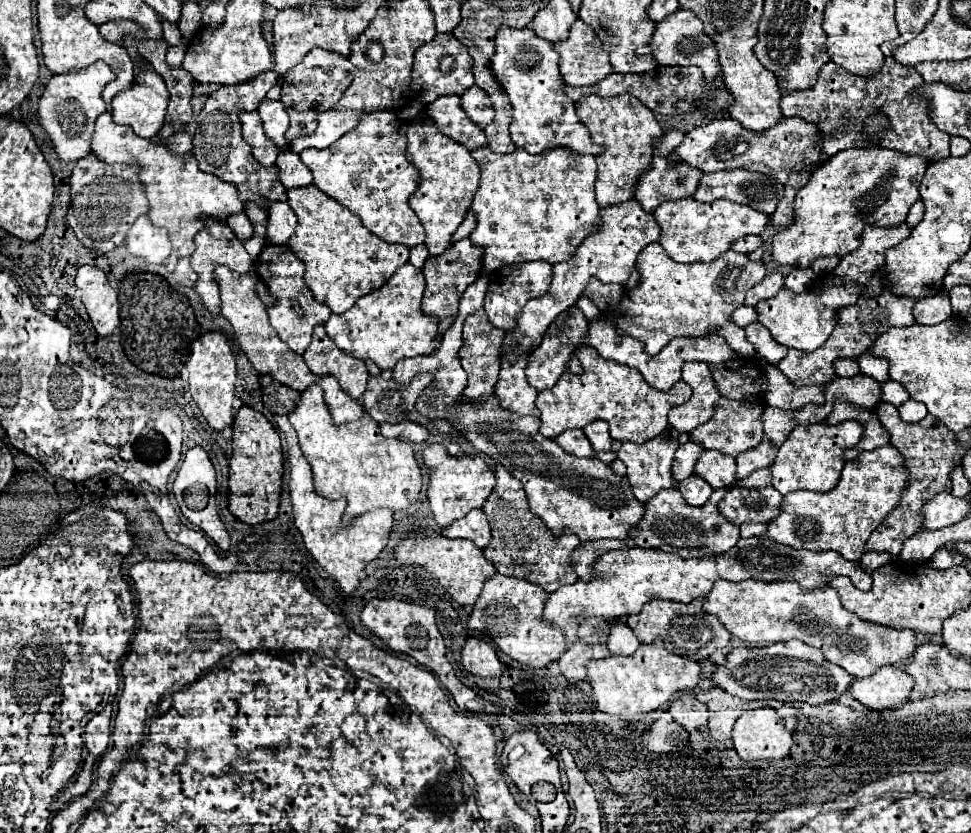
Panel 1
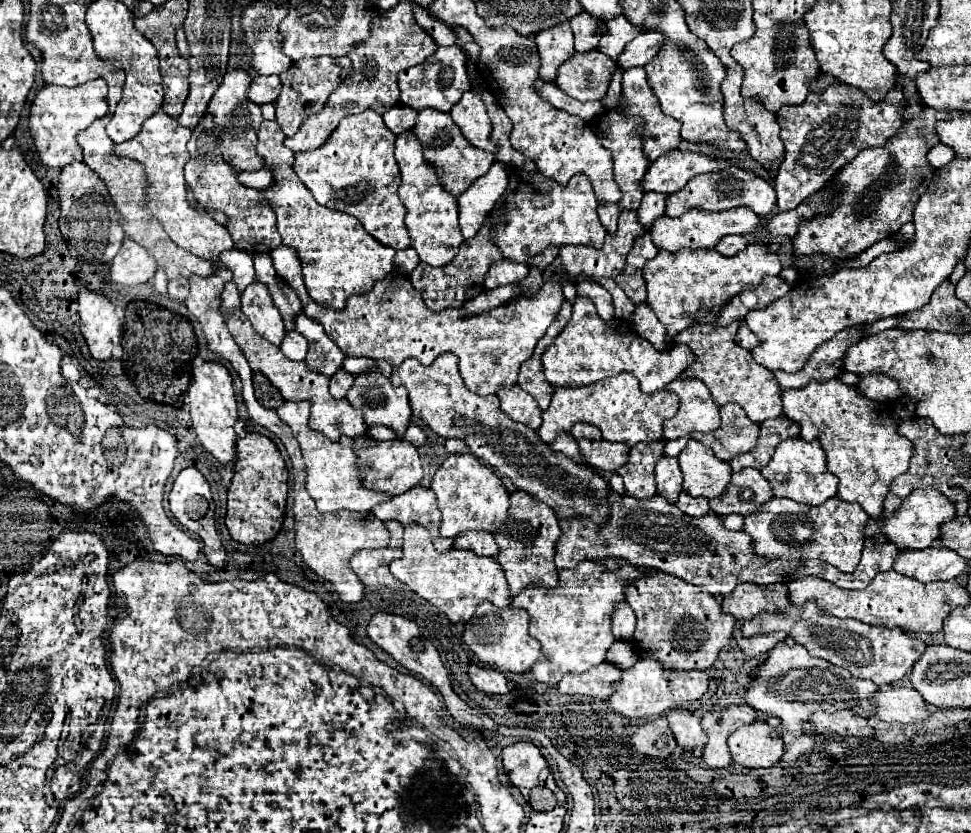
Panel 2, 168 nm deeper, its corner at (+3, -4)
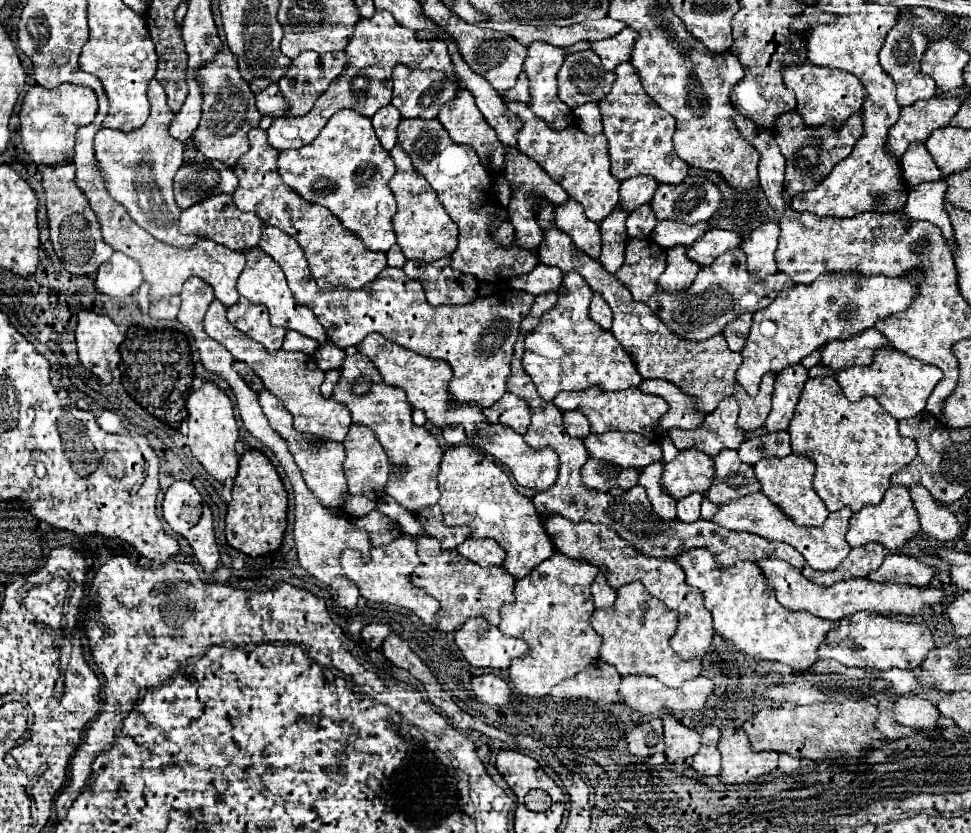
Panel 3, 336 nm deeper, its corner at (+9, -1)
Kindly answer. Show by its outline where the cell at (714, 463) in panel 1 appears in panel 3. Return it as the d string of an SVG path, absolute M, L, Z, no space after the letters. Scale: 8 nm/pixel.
M683 450L679 456L665 464L661 488L681 500L693 492L705 494L713 482L713 460L697 450Z

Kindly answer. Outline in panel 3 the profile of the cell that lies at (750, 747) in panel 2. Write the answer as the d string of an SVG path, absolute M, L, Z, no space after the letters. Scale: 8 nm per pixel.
M743 730L723 734L719 740L721 752L721 782L723 784L749 784L755 778L769 774L777 768L777 752L753 752L749 738Z

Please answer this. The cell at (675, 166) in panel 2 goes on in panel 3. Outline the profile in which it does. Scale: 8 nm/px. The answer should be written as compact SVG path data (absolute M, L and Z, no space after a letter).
M637 176L637 178L625 180L621 184L621 190L619 190L621 208L625 208L625 212L633 212L637 206L649 204L657 186L659 184L651 176Z

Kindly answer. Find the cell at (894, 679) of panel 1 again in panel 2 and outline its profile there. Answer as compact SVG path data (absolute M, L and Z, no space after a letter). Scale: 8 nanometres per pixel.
M885 687L871 695L869 699L875 705L875 715L881 721L897 721L897 723L919 723L929 717L927 703L919 695L919 691L911 687Z

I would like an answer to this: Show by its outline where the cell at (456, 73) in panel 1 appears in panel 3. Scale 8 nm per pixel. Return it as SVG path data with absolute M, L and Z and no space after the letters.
M397 66L393 72L391 104L403 118L435 118L439 108L455 98L457 88L437 70L409 70Z

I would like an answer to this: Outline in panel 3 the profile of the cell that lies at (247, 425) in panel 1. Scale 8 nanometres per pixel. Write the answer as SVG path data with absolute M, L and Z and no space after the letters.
M257 450L245 452L239 460L239 472L233 482L233 500L227 508L227 544L249 556L273 554L287 528L287 492L273 464Z

